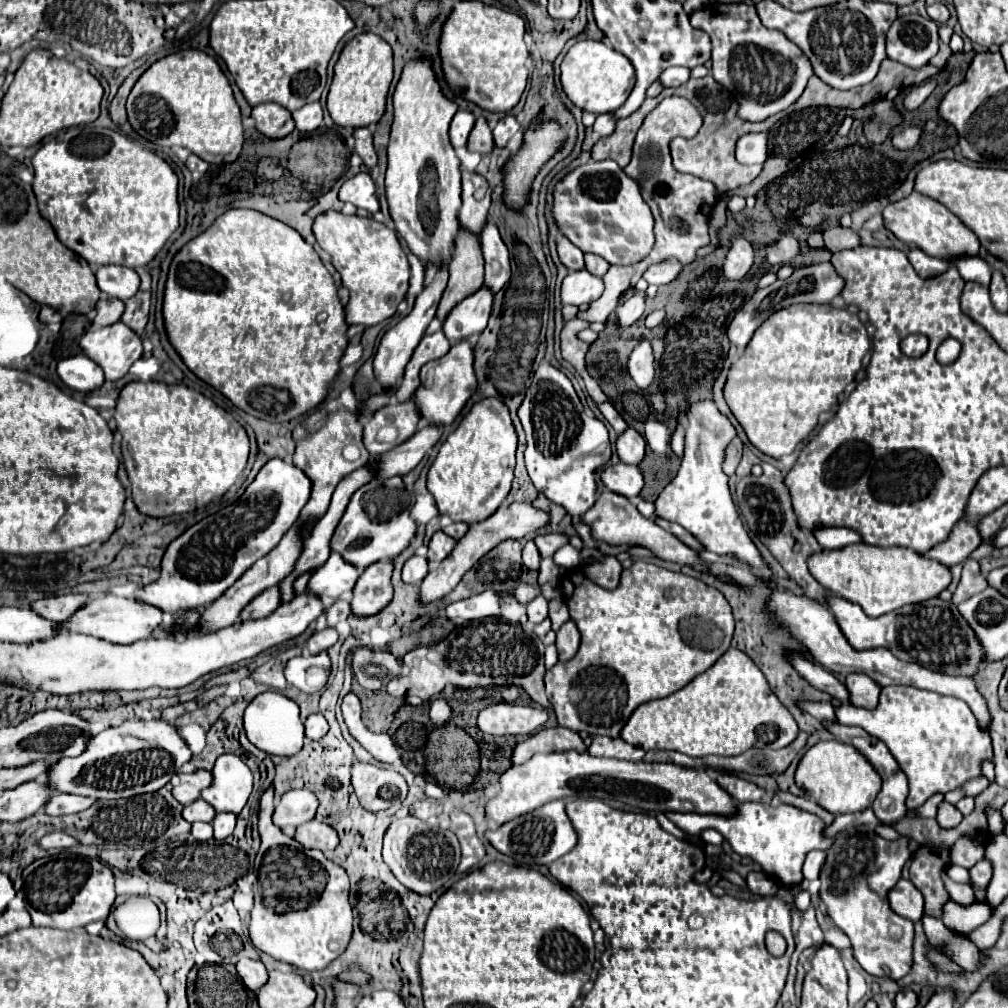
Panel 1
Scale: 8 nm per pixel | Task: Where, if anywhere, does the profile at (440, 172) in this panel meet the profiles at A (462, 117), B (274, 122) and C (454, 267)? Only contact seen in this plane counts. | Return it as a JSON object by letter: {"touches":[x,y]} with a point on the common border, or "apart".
{"A":{"touches":[448,131]},"B":"apart","C":{"touches":[453,246]}}

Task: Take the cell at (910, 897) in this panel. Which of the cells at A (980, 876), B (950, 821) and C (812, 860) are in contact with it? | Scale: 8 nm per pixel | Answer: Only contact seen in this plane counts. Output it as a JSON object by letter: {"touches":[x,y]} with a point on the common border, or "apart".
{"A":"apart","B":"apart","C":"apart"}

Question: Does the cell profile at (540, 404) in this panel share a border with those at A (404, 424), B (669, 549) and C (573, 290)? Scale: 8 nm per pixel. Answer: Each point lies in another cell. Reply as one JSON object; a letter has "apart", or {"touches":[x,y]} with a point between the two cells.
{"A":"apart","B":{"touches":[588,524]},"C":"apart"}

